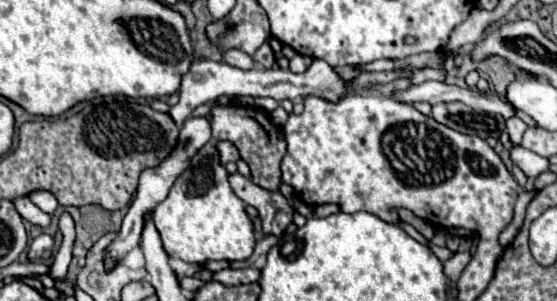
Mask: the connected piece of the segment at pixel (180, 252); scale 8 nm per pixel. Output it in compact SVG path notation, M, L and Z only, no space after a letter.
M213 141L205 143L193 155L189 167L173 183L167 199L155 207L153 221L161 233L167 255L187 263L245 261L255 247L253 223L245 213L243 201L233 193L227 181L227 169L221 165Z

